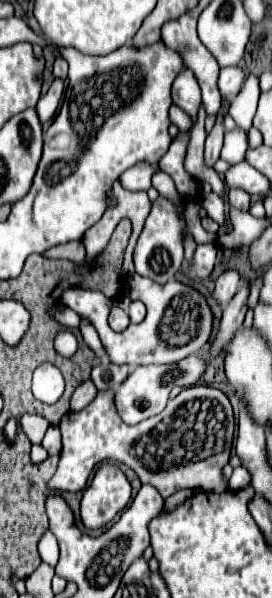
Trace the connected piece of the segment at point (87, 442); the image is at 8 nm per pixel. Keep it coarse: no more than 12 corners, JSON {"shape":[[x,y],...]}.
{"shape":[[182,389],[140,425],[98,391],[60,421],[50,493],[122,461],[166,499],[226,493],[228,397]]}

